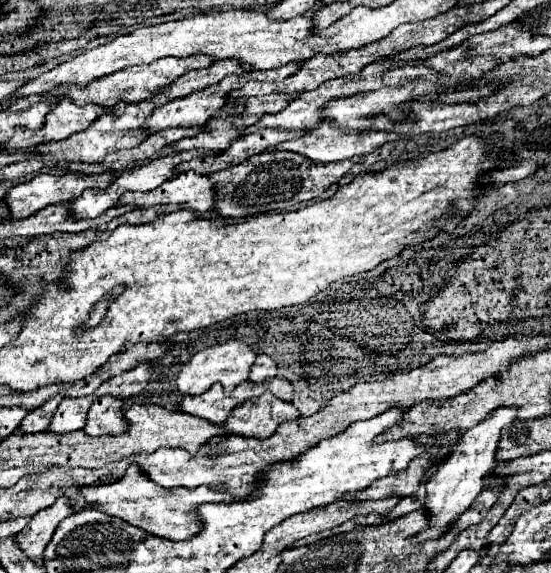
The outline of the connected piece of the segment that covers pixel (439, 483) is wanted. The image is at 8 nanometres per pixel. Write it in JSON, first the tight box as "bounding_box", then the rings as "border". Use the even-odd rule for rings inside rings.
{"bounding_box":[416,407,518,541],"border":[[[498,407],[490,411],[490,415],[480,421],[476,427],[462,433],[456,449],[446,457],[446,461],[438,467],[438,473],[430,477],[426,483],[428,501],[424,509],[430,515],[430,529],[422,531],[422,535],[416,535],[418,541],[436,539],[446,531],[450,523],[456,521],[456,517],[466,511],[466,507],[472,505],[476,495],[482,491],[482,477],[486,477],[496,467],[496,447],[498,439],[502,437],[502,429],[518,419],[518,407]]]}

